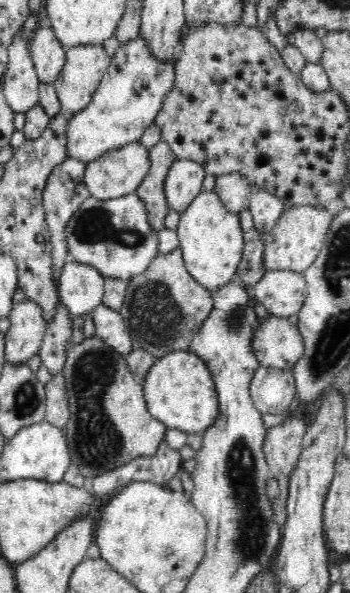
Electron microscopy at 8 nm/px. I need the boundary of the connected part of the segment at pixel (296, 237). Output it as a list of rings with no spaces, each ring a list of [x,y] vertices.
[[[288,206],[278,223],[264,235],[263,266],[266,271],[290,270],[302,274],[318,257],[325,237],[330,230],[333,216],[324,206]]]

